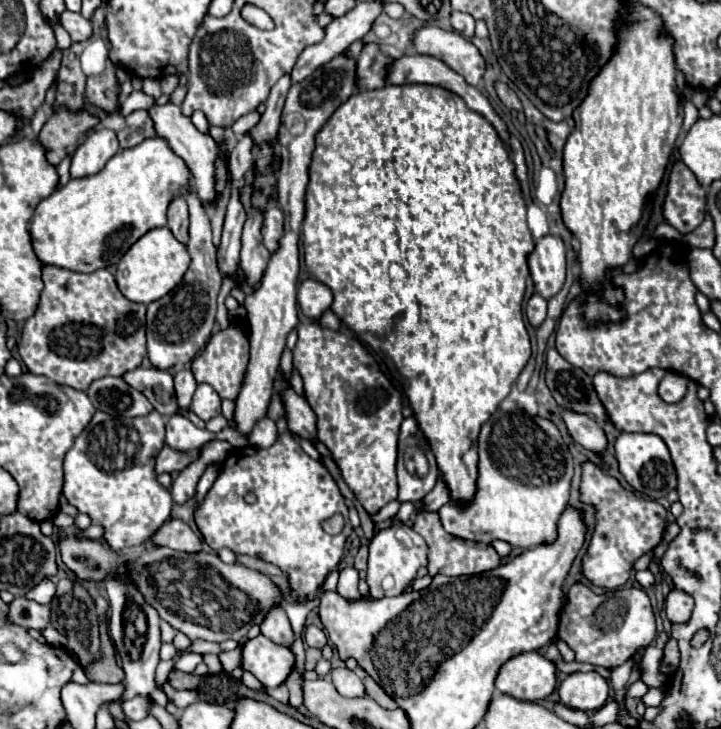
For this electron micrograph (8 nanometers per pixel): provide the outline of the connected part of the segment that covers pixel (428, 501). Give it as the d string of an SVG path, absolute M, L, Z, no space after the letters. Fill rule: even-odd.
M438 478L436 486L432 488L432 492L422 498L422 504L426 506L426 510L434 510L434 512L436 512L436 510L440 510L448 500L450 500L448 484L444 484L444 480Z

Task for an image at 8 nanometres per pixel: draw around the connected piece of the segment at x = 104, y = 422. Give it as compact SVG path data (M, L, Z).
M152 410L148 416L138 416L138 418L132 418L132 420L120 420L116 416L108 416L106 412L96 412L94 418L90 420L90 424L82 430L82 434L76 438L72 450L66 454L66 460L64 460L64 478L66 478L66 484L64 484L64 496L68 498L68 502L72 506L76 506L80 512L88 514L92 518L94 524L102 524L106 534L106 542L110 548L114 550L126 550L126 548L132 548L132 546L140 546L144 544L164 522L168 522L170 518L170 510L172 510L172 494L168 488L164 488L160 482L158 482L158 474L154 472L154 466L156 466L156 452L160 452L160 448L164 446L164 416L158 414L156 410Z

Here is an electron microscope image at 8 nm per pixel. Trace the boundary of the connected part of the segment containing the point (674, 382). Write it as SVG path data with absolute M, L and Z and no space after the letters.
M666 372L664 380L660 382L660 398L664 402L678 402L682 400L684 392L688 390L688 378L678 372Z

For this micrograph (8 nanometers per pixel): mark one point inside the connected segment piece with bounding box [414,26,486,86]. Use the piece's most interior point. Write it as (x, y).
(461, 55)

